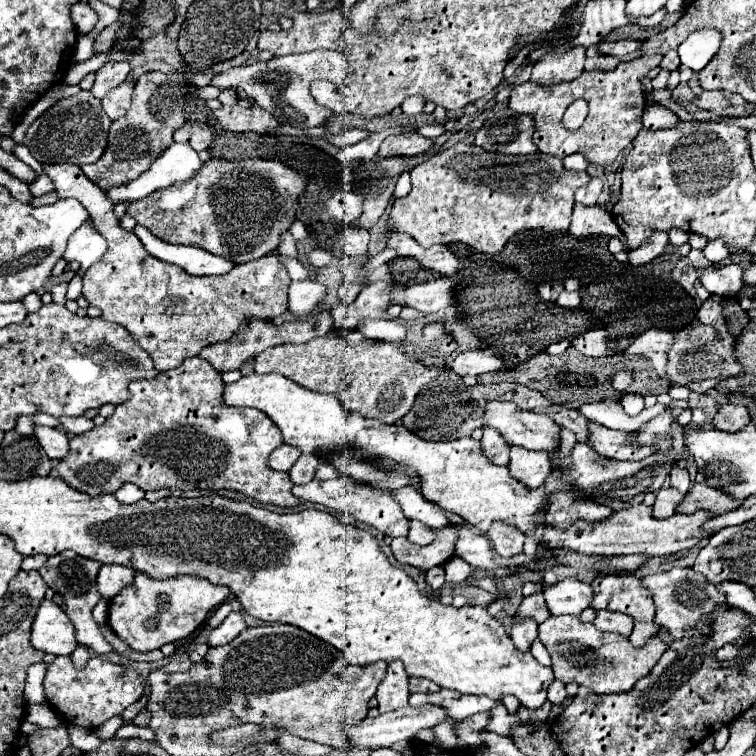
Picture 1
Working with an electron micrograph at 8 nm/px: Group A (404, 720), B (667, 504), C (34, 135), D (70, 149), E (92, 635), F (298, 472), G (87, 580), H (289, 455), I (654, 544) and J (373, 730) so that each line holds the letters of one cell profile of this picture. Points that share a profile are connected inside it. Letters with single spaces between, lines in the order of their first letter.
A J
B
C D
E G
F
H
I

